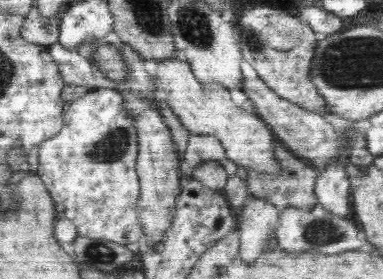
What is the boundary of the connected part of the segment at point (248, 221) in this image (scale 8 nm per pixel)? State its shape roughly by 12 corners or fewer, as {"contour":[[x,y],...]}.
{"contour":[[249,197],[235,229],[254,263],[276,233],[280,211]]}

